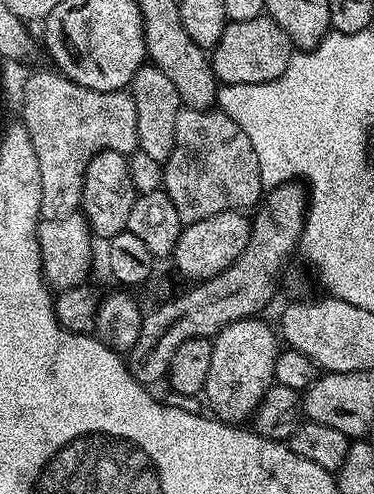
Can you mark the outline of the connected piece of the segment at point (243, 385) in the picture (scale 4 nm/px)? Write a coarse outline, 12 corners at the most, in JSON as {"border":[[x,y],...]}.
{"border":[[261,317],[212,336],[203,399],[244,424],[270,387],[279,335]]}

